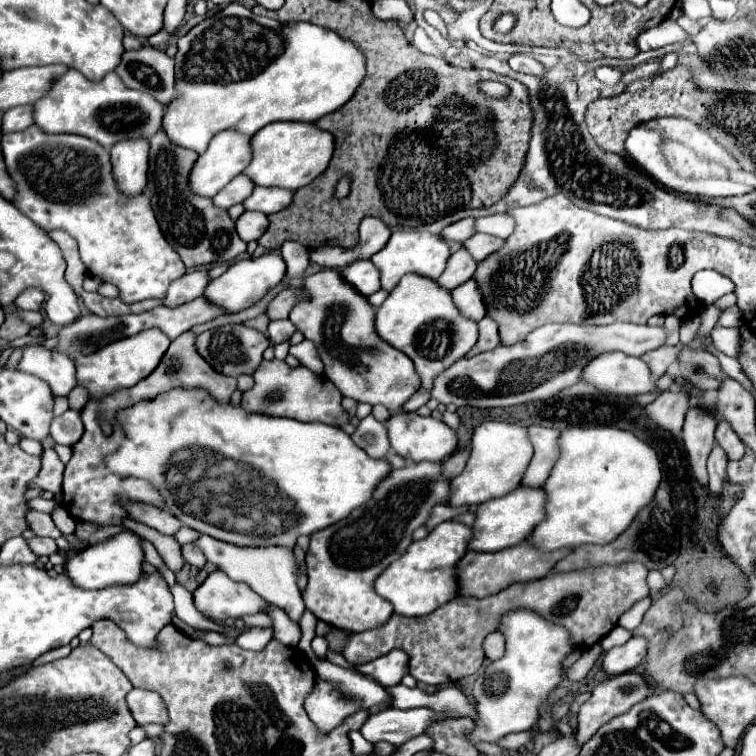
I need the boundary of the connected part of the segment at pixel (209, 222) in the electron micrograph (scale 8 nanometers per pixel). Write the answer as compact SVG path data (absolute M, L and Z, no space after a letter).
M164 131L150 139L150 169L148 169L148 195L152 211L160 229L172 249L178 251L182 261L190 267L208 263L230 263L246 251L246 243L238 237L236 225L226 209L220 209L212 199L198 197L190 191L188 177L198 159L196 151L174 145Z

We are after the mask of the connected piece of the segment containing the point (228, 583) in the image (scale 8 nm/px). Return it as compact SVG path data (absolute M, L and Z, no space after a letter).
M212 571L194 591L194 605L200 613L220 623L228 617L260 613L266 607L266 601L256 597L246 583L236 583L222 571Z

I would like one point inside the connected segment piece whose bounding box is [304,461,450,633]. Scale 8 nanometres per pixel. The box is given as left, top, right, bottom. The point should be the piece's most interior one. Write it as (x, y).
(344, 560)

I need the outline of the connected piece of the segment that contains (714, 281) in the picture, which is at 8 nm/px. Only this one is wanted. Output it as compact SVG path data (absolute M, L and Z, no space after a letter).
M698 271L692 279L692 291L700 305L710 305L722 295L734 291L734 283L718 271Z

